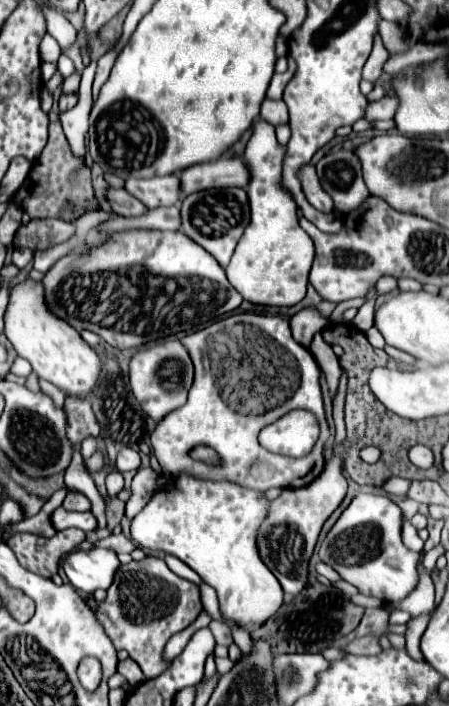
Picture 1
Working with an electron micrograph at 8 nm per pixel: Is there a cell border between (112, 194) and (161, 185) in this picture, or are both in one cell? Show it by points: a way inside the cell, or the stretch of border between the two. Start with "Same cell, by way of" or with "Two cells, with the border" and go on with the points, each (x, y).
Two cells, with the border (124, 188), (131, 195), (133, 195), (133, 197), (136, 197), (139, 201), (141, 201), (143, 205), (146, 205), (150, 210)

